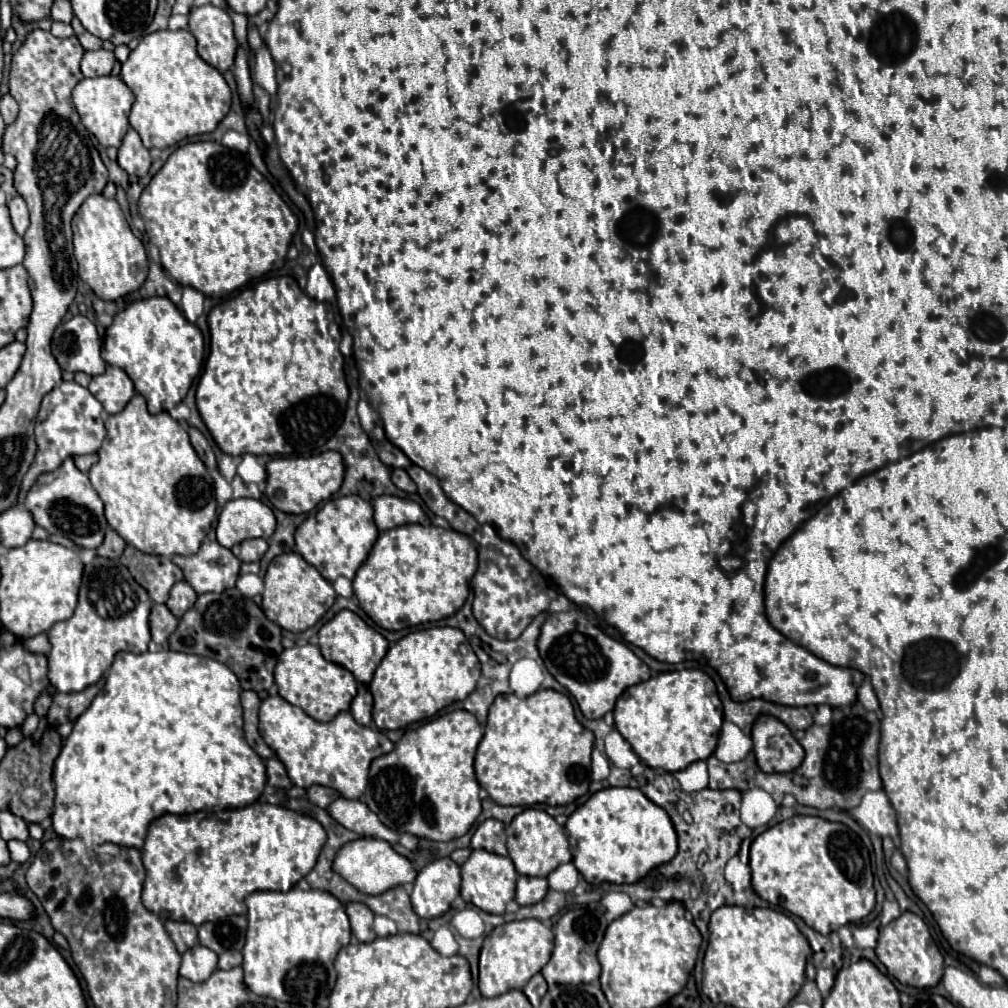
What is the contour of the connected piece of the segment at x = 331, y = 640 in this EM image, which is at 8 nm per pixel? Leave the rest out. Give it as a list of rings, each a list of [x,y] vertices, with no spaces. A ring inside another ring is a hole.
[[[341,610],[335,618],[331,618],[327,624],[321,626],[317,636],[319,636],[319,648],[321,648],[323,658],[347,668],[355,676],[355,680],[365,682],[365,684],[371,682],[375,668],[379,666],[379,662],[383,660],[383,656],[387,654],[387,648],[389,648],[389,642],[377,630],[367,626],[351,610]]]

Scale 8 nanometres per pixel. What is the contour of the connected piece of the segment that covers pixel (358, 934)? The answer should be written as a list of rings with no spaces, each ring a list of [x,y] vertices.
[[[351,902],[351,904],[347,904],[345,910],[347,910],[349,922],[351,922],[353,936],[359,942],[371,942],[375,938],[375,932],[373,932],[373,912],[367,910],[367,906],[363,906],[361,902]]]

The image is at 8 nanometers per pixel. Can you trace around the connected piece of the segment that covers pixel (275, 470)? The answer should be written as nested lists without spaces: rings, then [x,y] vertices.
[[[323,452],[309,458],[275,458],[267,462],[267,490],[265,496],[273,508],[285,514],[307,514],[321,502],[339,492],[345,478],[345,462],[339,452]]]

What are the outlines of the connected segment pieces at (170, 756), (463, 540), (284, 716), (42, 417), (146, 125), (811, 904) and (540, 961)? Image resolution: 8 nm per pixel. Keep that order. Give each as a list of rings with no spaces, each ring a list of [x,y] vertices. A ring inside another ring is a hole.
[[[159,650],[159,652],[143,652],[143,654],[133,654],[133,652],[119,652],[115,656],[115,662],[109,670],[107,682],[103,690],[95,696],[93,704],[75,720],[73,732],[65,740],[61,754],[55,760],[55,770],[53,770],[53,784],[55,788],[54,808],[51,815],[52,826],[55,833],[61,838],[81,838],[89,846],[99,846],[105,842],[113,842],[119,846],[131,846],[131,848],[141,848],[147,826],[151,820],[159,818],[161,814],[191,814],[199,810],[209,810],[209,812],[219,812],[219,810],[235,810],[235,808],[245,808],[253,804],[267,782],[265,776],[265,762],[257,756],[257,752],[247,744],[245,734],[243,734],[243,710],[239,702],[239,680],[237,676],[223,666],[217,660],[203,658],[197,654],[183,654],[175,650]]]
[[[407,524],[379,534],[367,562],[353,578],[363,612],[385,630],[403,630],[453,616],[467,600],[477,570],[477,544],[461,532]]]
[[[269,696],[269,698],[263,700],[261,710],[259,710],[259,732],[265,740],[265,744],[283,762],[287,776],[295,786],[309,788],[309,786],[319,784],[319,786],[335,788],[345,800],[359,800],[363,796],[365,786],[367,786],[369,764],[375,758],[389,754],[393,750],[393,742],[383,732],[357,724],[349,712],[339,712],[331,722],[317,722],[317,720],[309,718],[297,706],[291,706],[289,702],[285,702],[281,696]]]
[[[61,382],[59,386],[55,386],[41,402],[41,410],[37,414],[37,422],[35,422],[35,438],[37,438],[37,458],[31,466],[31,470],[25,474],[23,482],[21,482],[17,503],[23,503],[27,492],[35,478],[41,472],[51,472],[55,470],[67,456],[77,456],[77,454],[91,454],[97,452],[103,438],[105,438],[105,426],[103,426],[103,416],[105,410],[103,406],[95,400],[95,396],[79,386],[77,382]]]
[[[189,30],[147,34],[121,68],[121,80],[135,94],[129,122],[147,148],[169,148],[185,138],[213,132],[231,108],[231,90],[219,70],[203,62]]]
[[[793,816],[783,820],[765,832],[761,832],[751,844],[749,866],[753,872],[753,890],[773,906],[781,906],[787,912],[803,918],[803,922],[819,934],[831,934],[845,924],[865,918],[875,906],[873,872],[869,852],[861,838],[845,824],[827,822],[817,816]]]
[[[535,918],[519,920],[519,922],[515,920],[493,928],[493,932],[485,936],[481,956],[479,956],[481,994],[487,998],[493,998],[509,990],[523,988],[549,962],[551,950],[553,950],[553,932]]]

